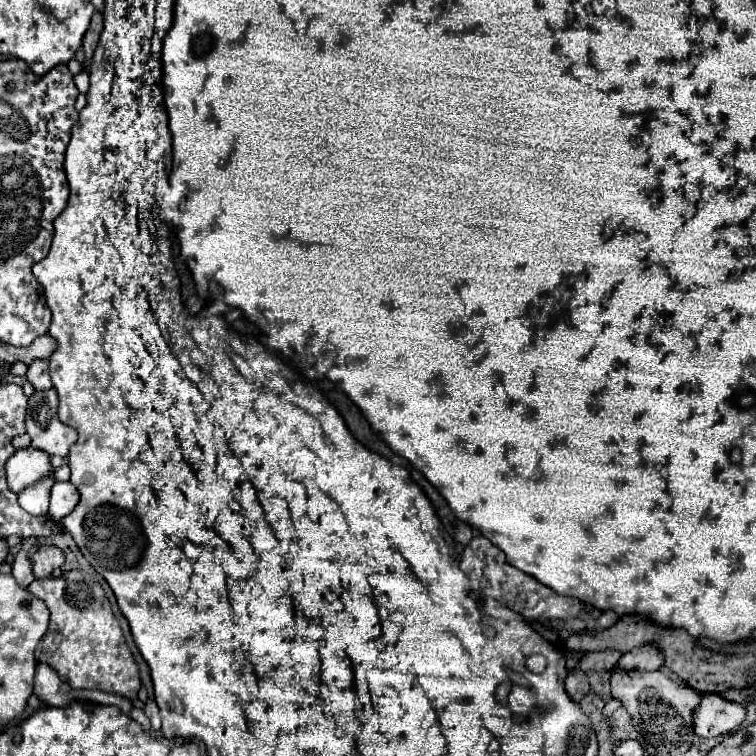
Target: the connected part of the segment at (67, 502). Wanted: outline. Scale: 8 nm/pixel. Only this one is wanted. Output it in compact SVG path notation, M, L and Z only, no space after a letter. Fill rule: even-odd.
M56 482L50 496L50 516L64 518L78 504L78 492L70 482Z

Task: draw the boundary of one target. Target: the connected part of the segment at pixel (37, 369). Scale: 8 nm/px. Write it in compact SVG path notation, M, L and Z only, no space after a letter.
M34 360L28 368L26 378L30 380L30 384L36 390L50 390L52 382L50 382L50 374L48 374L48 360Z

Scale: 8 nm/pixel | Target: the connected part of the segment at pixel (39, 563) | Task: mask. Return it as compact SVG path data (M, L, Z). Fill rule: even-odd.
M40 546L30 560L36 578L50 578L52 572L64 564L64 552L56 546Z

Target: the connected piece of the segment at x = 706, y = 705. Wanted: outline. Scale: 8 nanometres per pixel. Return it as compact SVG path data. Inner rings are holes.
M704 694L700 706L694 710L694 732L702 738L714 738L736 730L746 716L740 704L722 700L716 694Z

